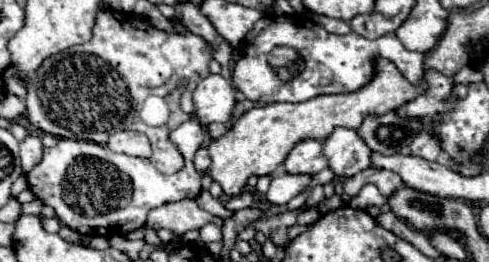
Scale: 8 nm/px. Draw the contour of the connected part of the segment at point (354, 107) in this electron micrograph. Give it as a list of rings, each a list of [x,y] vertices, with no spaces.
[[[376,58],[374,60],[374,76],[368,82],[368,86],[362,86],[360,90],[352,92],[352,94],[324,94],[324,96],[316,96],[312,100],[306,102],[298,102],[298,104],[288,104],[288,102],[274,102],[274,104],[266,104],[266,106],[256,106],[252,110],[248,110],[230,132],[226,132],[224,136],[210,140],[208,150],[212,156],[212,166],[210,166],[210,174],[216,182],[220,182],[222,190],[228,196],[238,196],[244,186],[246,180],[256,174],[256,176],[264,176],[264,174],[274,174],[276,168],[286,160],[288,152],[302,140],[306,138],[314,138],[314,140],[324,140],[332,134],[334,128],[344,126],[344,128],[358,128],[360,122],[370,116],[370,114],[388,114],[394,112],[396,108],[404,106],[404,102],[414,100],[418,94],[424,94],[424,90],[428,90],[428,86],[424,86],[424,82],[420,84],[410,84],[398,70],[396,66],[386,60],[386,58]]]

